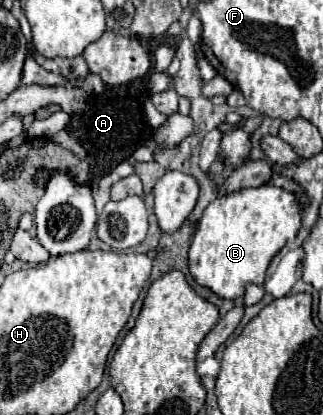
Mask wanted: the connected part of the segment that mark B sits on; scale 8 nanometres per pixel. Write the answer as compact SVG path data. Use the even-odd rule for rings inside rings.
M261 185L261 187L247 187L247 189L237 189L237 191L219 195L215 201L207 205L207 209L203 211L203 217L197 223L197 231L189 247L191 275L199 285L209 287L215 295L223 299L241 299L247 283L263 285L265 271L271 259L287 245L287 241L295 239L299 229L301 229L301 207L299 207L297 195L293 195L291 191L285 191L283 187Z

